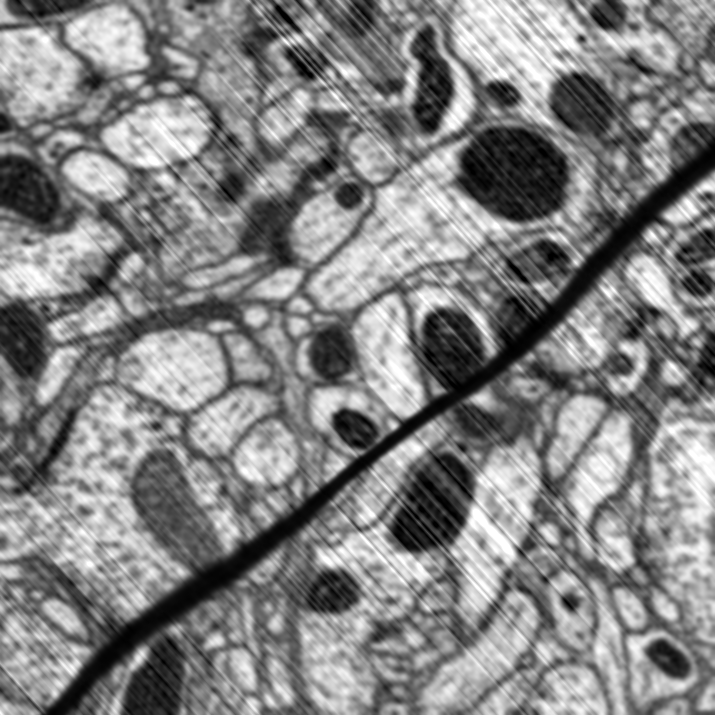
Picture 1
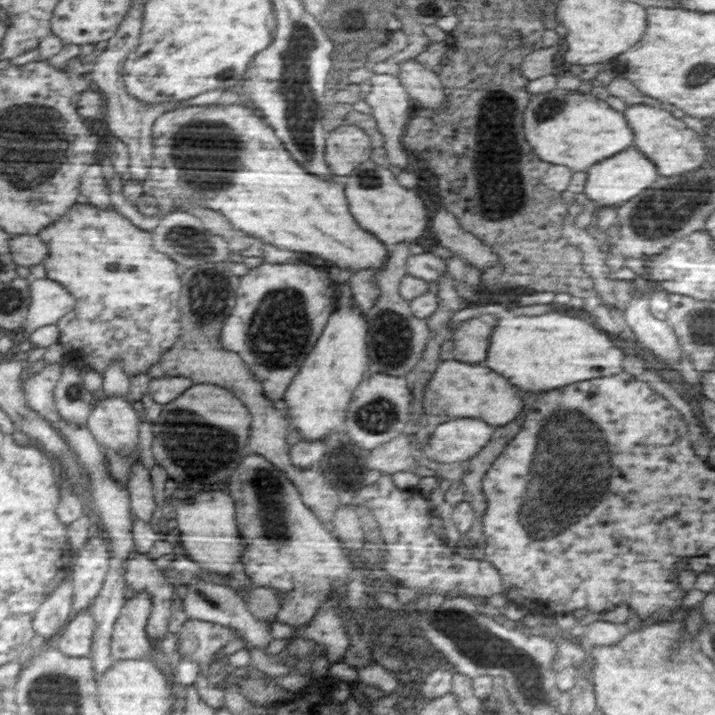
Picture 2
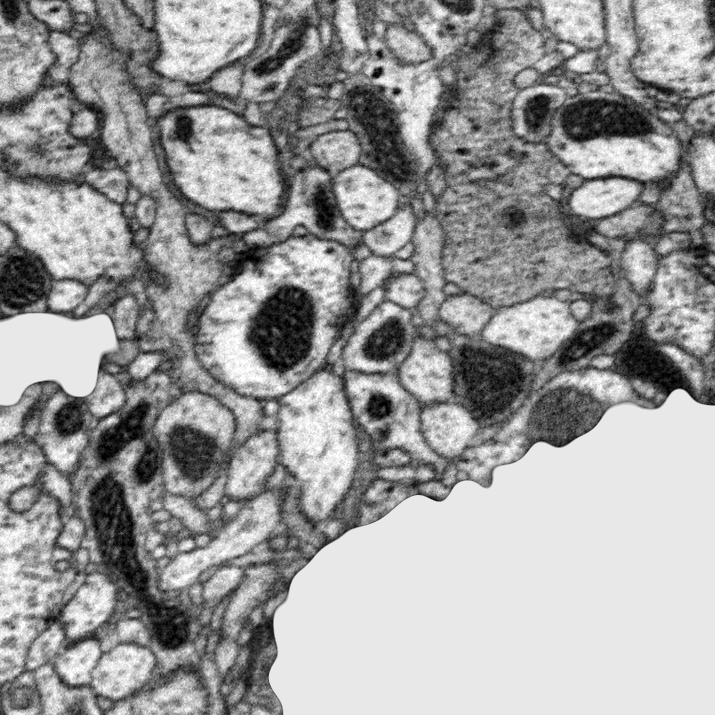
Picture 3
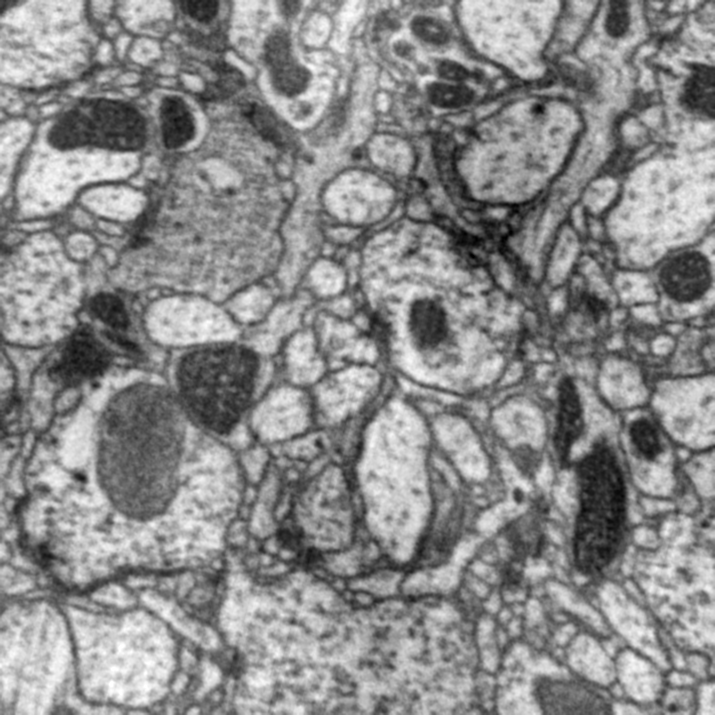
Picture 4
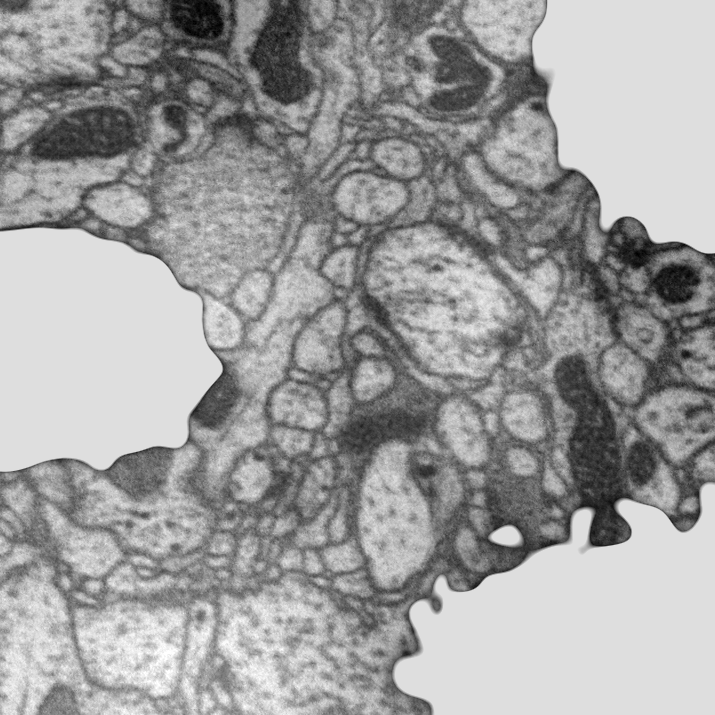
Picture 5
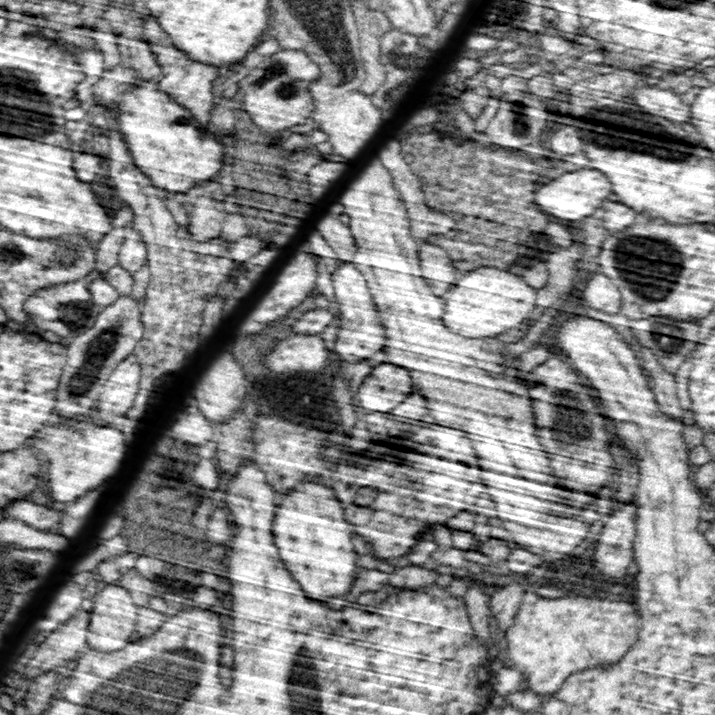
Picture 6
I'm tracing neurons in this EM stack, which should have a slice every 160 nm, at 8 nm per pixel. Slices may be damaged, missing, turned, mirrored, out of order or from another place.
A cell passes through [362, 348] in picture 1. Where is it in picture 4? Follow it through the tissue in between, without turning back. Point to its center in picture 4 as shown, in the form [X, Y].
[393, 477]

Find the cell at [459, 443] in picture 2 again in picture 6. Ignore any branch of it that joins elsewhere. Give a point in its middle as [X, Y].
[386, 385]

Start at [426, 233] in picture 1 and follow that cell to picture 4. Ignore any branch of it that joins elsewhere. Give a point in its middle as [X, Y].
[511, 159]

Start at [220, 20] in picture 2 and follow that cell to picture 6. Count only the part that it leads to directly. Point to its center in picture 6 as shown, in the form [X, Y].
[210, 0]

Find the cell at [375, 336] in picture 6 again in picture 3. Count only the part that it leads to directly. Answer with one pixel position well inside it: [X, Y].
[427, 373]

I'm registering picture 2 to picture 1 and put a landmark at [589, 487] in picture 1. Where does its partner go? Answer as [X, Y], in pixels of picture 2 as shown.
[111, 503]

